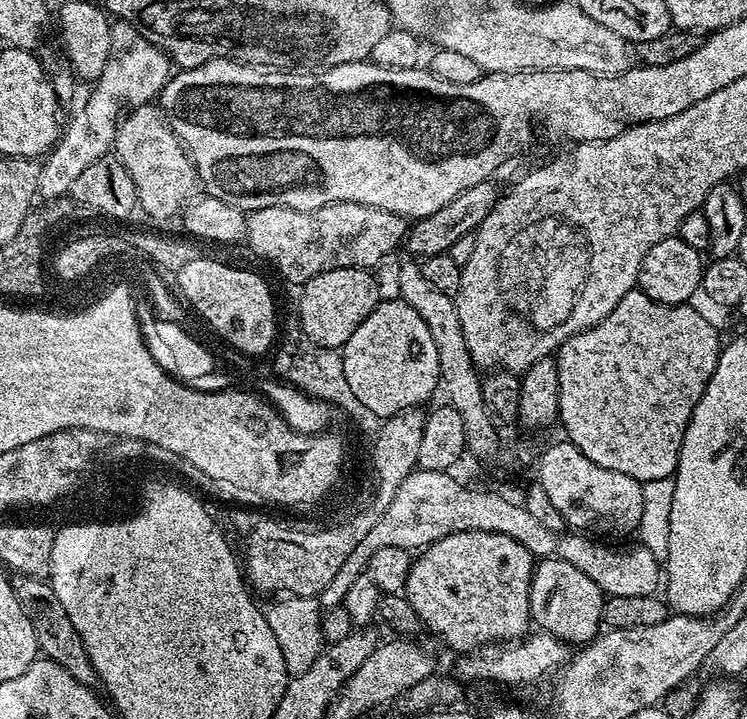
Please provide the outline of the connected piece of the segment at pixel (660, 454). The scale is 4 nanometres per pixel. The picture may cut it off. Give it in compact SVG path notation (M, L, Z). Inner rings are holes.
M633 290L626 293L622 302L618 302L618 306L614 306L614 310L605 320L598 322L593 328L576 332L560 345L554 356L558 386L560 387L558 420L564 423L564 432L568 435L565 437L575 448L582 450L582 454L586 454L586 458L590 458L590 462L594 462L606 470L618 470L618 474L626 474L641 482L666 478L675 473L688 423L718 366L718 358L722 351L722 339L720 340L719 334L716 333L715 326L698 309L692 307L688 304L660 304L656 300L650 299L645 292Z

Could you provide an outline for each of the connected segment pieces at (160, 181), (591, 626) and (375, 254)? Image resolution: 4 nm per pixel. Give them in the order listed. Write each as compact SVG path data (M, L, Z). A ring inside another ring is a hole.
M149 102L133 107L128 115L130 115L128 128L121 127L116 134L115 155L126 166L130 178L134 178L139 207L145 208L156 220L168 220L176 211L179 213L189 203L190 197L193 195L191 192L198 188L198 177L193 157L186 151L181 137L170 123L163 108Z
M543 557L533 567L530 592L532 620L539 629L564 643L583 646L599 635L605 599L603 590L592 578L560 557Z
M358 202L327 204L316 212L274 206L247 213L246 244L252 247L254 255L269 260L290 283L296 284L295 286L303 286L310 278L314 278L326 270L338 270L339 268L375 269L375 264L399 240L401 243L405 239L409 227L409 221L405 217L386 210L378 210L374 206L362 206Z

